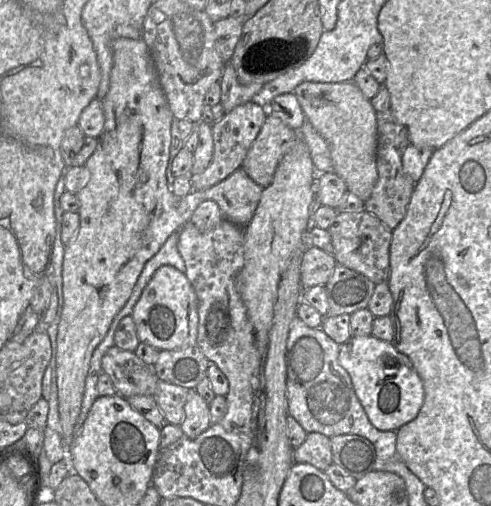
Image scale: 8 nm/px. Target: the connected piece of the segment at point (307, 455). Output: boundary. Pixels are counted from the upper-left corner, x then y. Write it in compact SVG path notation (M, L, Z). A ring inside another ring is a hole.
M317 432L308 433L304 442L293 450L294 463L306 463L324 471L332 462L330 438Z

